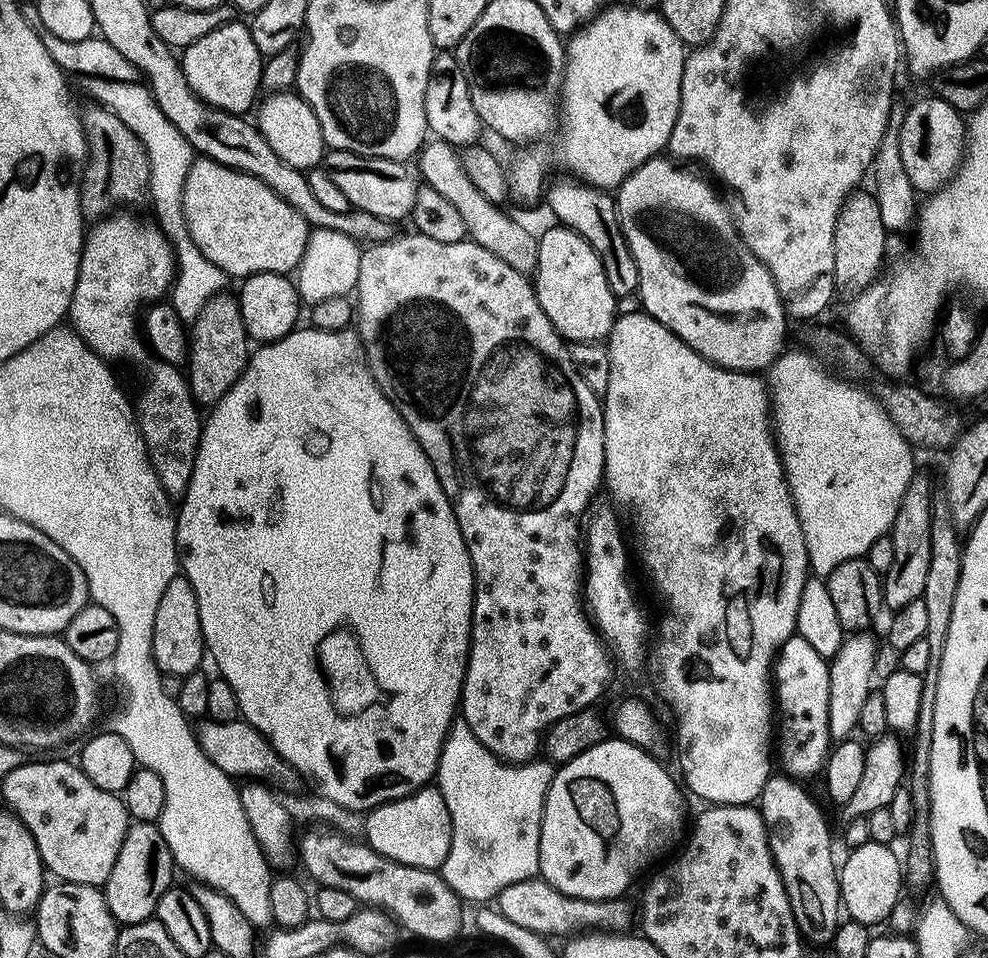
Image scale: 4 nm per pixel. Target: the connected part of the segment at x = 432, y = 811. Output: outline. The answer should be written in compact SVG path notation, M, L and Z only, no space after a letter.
M425 786L408 796L380 804L367 813L363 820L362 836L367 845L378 854L399 864L411 868L436 870L443 865L446 854L450 854L452 841L450 810L446 810L446 802L440 789L435 786Z

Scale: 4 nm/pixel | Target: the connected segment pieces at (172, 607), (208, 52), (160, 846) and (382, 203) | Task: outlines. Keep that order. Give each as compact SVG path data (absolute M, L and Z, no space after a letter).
M177 574L173 578L158 601L152 630L152 660L168 678L189 676L201 667L200 663L203 660L206 660L202 622L198 614L198 598L183 574Z
M233 22L218 26L206 38L198 38L194 46L183 49L182 63L186 82L212 108L221 108L227 112L248 114L257 103L256 92L261 91L260 79L264 69L265 57L260 55L258 46L254 46L252 29L247 23Z
M152 822L129 823L126 838L122 838L122 848L118 850L118 858L114 858L114 870L110 870L107 882L102 885L106 906L110 906L110 914L117 925L137 924L153 919L156 915L158 898L162 898L166 889L173 887L172 872L174 873L172 851L170 846L166 846L166 838L162 838L159 827Z
M328 150L325 151L322 166L341 188L342 194L346 194L349 205L355 211L374 214L379 220L393 222L407 221L411 217L418 191L418 180L413 169L411 172L405 161Z

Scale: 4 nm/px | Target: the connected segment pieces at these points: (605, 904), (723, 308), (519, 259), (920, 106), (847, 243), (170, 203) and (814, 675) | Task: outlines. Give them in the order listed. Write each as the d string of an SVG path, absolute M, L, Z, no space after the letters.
M533 878L514 882L500 891L494 904L499 912L517 926L532 930L545 938L552 936L571 937L573 934L583 934L589 930L615 932L624 934L634 924L634 908L627 904L627 899L615 900L583 900L567 896L558 891L550 882L543 878Z
M653 158L647 160L645 164L638 166L638 170L634 170L627 176L614 192L622 234L626 238L626 246L630 246L630 254L634 254L634 262L638 266L638 278L640 279L638 300L644 303L641 304L643 311L654 317L658 322L662 322L662 326L666 326L678 339L686 342L686 346L690 346L699 356L706 358L711 364L716 364L720 368L732 368L735 372L759 373L760 368L771 369L777 358L783 356L786 351L784 343L788 340L788 324L790 325L790 317L784 311L784 303L776 289L772 272L744 245L744 239L740 237L740 232L736 228L736 222L732 218L729 205L726 206L720 201L719 194L702 177L695 176L688 169L691 167L681 166L672 158L664 159Z
M429 139L418 153L419 160L419 179L427 187L438 190L438 194L442 194L457 208L462 222L466 222L467 239L473 240L486 250L490 250L490 254L502 258L502 262L506 262L506 266L511 266L514 270L525 274L535 273L540 246L537 233L523 228L514 217L507 216L501 205L488 200L486 194L482 194L482 190L478 190L478 186L474 186L474 182L470 182L464 169L463 159L458 155L457 149L453 145L447 144L444 140Z
M929 94L925 100L916 100L907 105L900 140L902 166L907 178L917 193L931 194L947 186L960 169L966 143L966 120L958 109L950 106L950 102Z
M853 190L846 198L834 226L834 282L836 296L850 302L862 294L881 275L884 264L884 247L890 233L882 224L879 202L871 191Z
M97 76L83 77L82 84L89 92L95 103L103 104L146 146L146 158L150 158L150 182L148 183L148 196L150 204L156 207L155 221L160 225L161 230L168 236L176 249L176 279L172 281L170 303L180 319L185 322L195 321L196 317L203 312L213 296L226 283L225 277L218 274L218 269L194 242L188 233L186 218L182 210L182 190L186 186L186 174L190 174L190 166L194 159L194 153L190 142L182 136L178 126L162 114L158 108L158 102L154 102L154 94L148 88L147 83L135 80L134 82L114 82L110 78L98 78Z
M793 636L780 647L774 661L774 696L778 707L778 762L787 775L796 780L816 775L823 769L830 751L829 734L829 661L806 642Z

